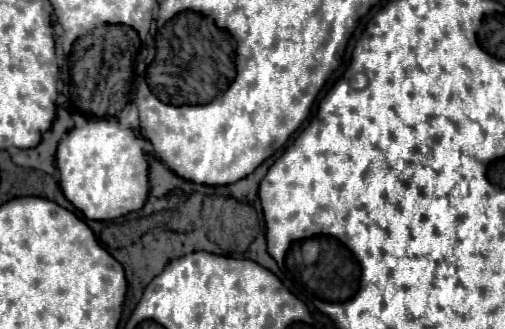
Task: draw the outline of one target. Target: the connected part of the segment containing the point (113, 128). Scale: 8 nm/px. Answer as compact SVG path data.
M90 119L84 127L76 127L68 139L60 141L56 151L56 167L60 171L60 187L66 195L66 199L80 209L88 219L96 221L108 221L122 217L124 213L142 209L148 199L148 159L146 159L146 139L140 135L140 131L132 127L120 127L118 121L112 119Z

